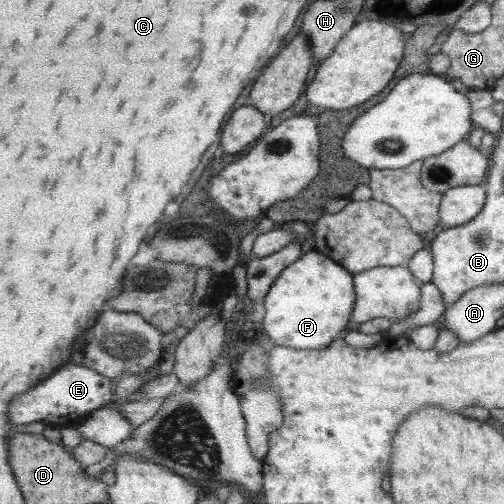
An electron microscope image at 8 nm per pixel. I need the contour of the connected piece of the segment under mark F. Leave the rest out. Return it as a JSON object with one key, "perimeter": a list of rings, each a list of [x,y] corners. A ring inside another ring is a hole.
{"perimeter":[[[309,249],[291,262],[265,293],[262,330],[277,346],[309,350],[339,338],[353,309],[352,276],[327,256]]]}

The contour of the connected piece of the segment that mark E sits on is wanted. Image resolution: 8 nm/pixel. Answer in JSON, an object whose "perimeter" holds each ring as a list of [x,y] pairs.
{"perimeter":[[[66,363],[65,366],[57,369],[57,372],[51,377],[11,401],[9,407],[10,424],[14,426],[43,422],[46,425],[57,427],[77,426],[94,410],[113,405],[114,386],[114,380],[103,374],[97,374],[88,366]]]}

